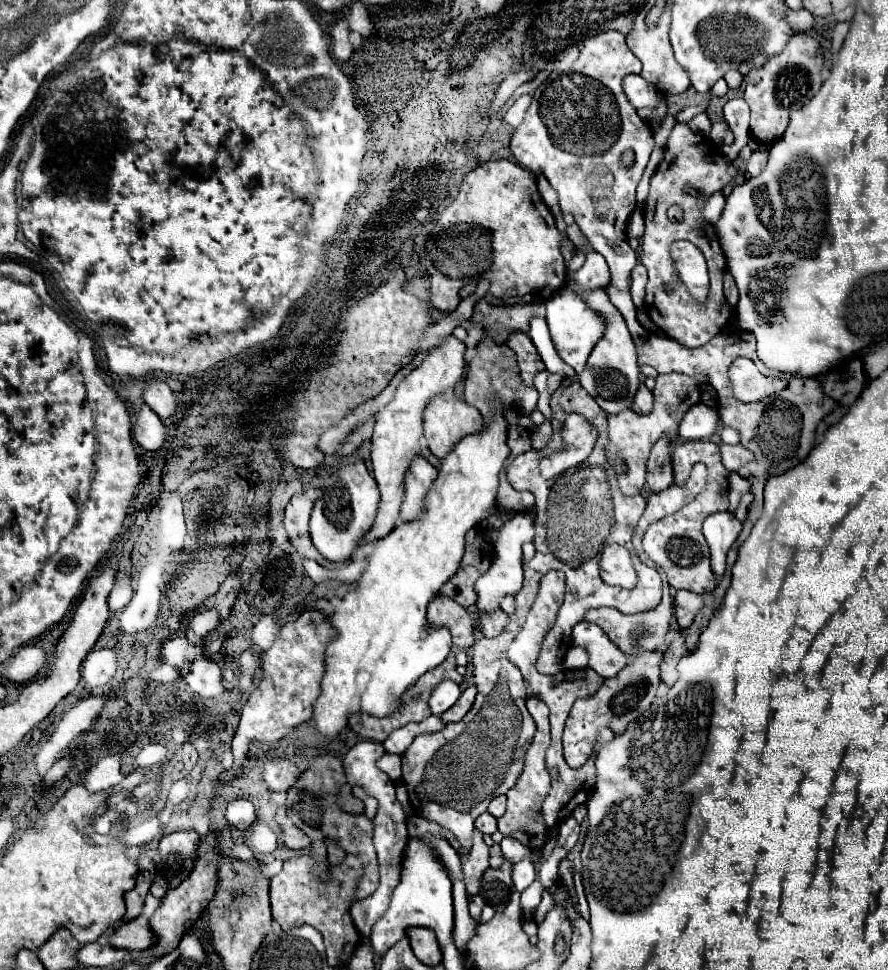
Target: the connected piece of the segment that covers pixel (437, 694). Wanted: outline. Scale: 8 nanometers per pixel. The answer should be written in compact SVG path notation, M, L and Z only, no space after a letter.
M443 681L441 685L437 685L431 699L429 699L429 707L431 707L433 715L445 713L451 705L455 705L459 695L461 695L461 687L453 681Z

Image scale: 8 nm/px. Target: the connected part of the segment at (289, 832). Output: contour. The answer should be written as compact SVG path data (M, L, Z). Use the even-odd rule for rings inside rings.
M297 827L285 829L283 831L283 841L289 849L307 849L309 847L309 837L305 833L301 833Z

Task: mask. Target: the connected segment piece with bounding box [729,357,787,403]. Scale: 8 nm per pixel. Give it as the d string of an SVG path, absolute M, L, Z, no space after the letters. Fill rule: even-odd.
M739 357L729 369L729 377L733 381L733 393L739 401L759 401L773 393L779 393L787 383L775 377L765 377L757 371L755 363Z

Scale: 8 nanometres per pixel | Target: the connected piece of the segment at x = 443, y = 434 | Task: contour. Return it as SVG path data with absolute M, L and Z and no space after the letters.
M451 395L435 397L425 409L425 439L429 451L443 459L457 441L481 431L481 413L461 399Z

